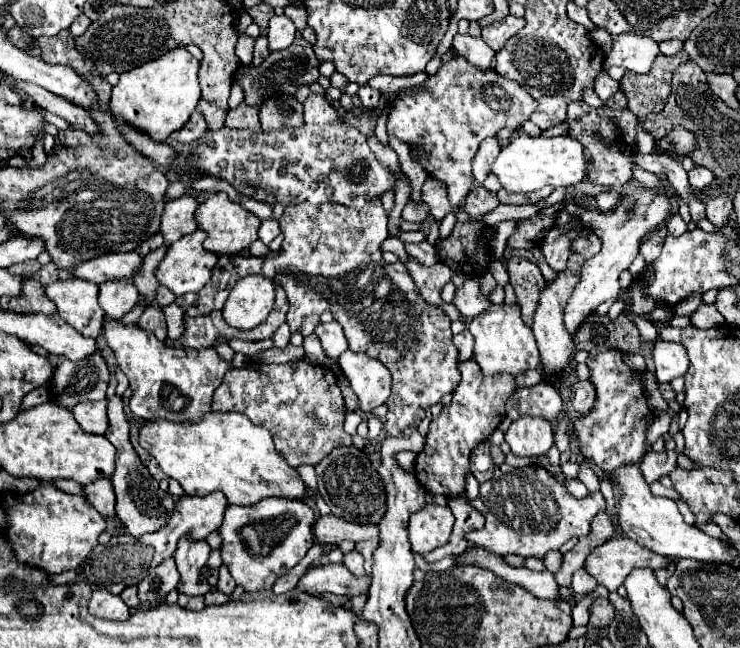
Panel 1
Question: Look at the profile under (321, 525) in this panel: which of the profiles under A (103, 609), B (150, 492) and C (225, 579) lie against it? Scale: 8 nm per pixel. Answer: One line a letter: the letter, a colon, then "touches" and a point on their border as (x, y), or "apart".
A: apart
B: apart
C: apart

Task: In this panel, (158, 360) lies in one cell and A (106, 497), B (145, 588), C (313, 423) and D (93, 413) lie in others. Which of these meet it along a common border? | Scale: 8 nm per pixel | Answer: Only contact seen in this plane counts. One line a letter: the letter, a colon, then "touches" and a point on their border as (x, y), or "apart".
A: apart
B: apart
C: touches (220, 382)
D: apart

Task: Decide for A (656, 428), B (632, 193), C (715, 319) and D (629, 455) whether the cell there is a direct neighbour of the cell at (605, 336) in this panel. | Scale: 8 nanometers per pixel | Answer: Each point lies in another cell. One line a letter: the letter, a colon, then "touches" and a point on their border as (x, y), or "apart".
A: apart
B: touches (582, 324)
C: apart
D: touches (606, 350)

